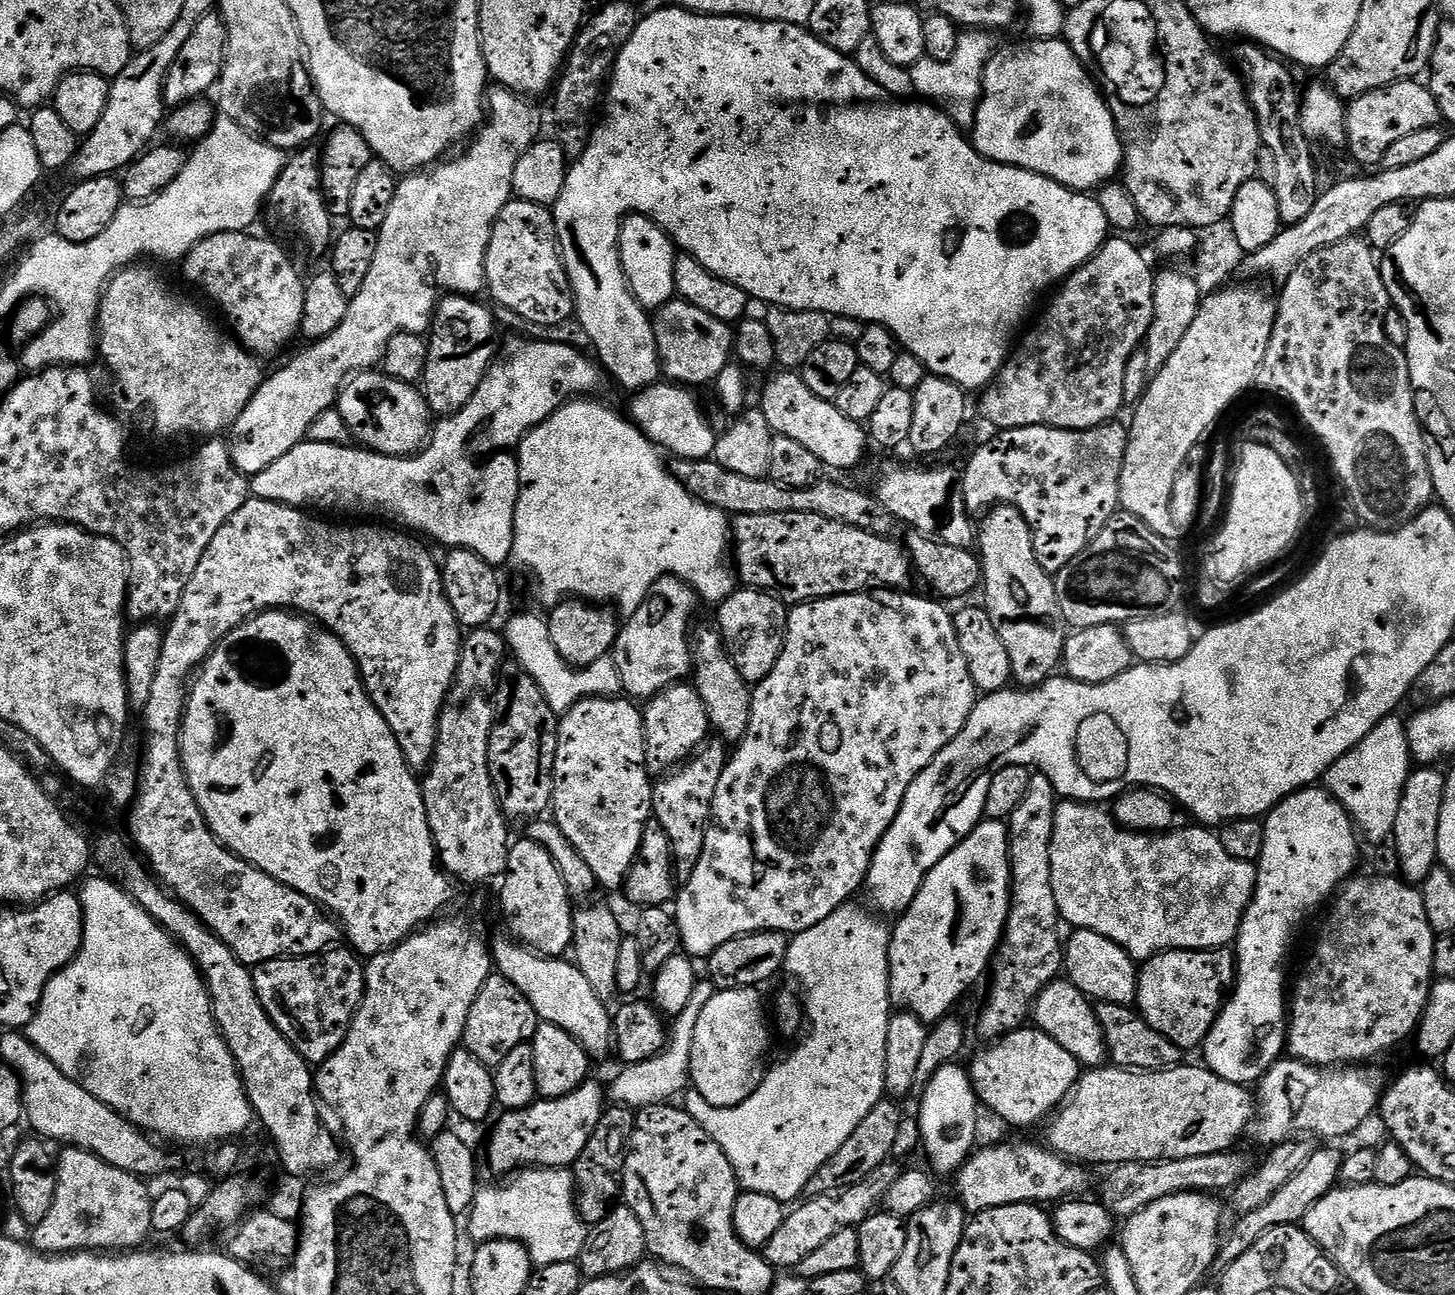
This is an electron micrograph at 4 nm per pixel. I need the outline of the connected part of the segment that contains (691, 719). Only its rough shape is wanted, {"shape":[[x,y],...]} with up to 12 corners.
{"shape":[[688,682],[643,705],[646,767],[660,778],[709,739]]}

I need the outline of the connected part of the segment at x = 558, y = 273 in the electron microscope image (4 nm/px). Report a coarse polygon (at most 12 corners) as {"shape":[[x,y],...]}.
{"shape":[[508,201],[486,288],[552,328],[576,314],[552,208]]}

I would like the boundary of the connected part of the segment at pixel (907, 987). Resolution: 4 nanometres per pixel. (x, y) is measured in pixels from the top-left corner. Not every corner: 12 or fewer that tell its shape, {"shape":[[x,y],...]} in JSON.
{"shape":[[981,819],[891,929],[893,1005],[929,1026],[989,971],[1008,826]]}

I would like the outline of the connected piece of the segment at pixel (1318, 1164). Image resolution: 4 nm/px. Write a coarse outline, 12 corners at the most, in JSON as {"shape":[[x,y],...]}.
{"shape":[[1317,1147],[1258,1210],[1243,1213],[1216,1264],[1238,1262],[1266,1230],[1303,1222],[1341,1183],[1345,1153]]}

